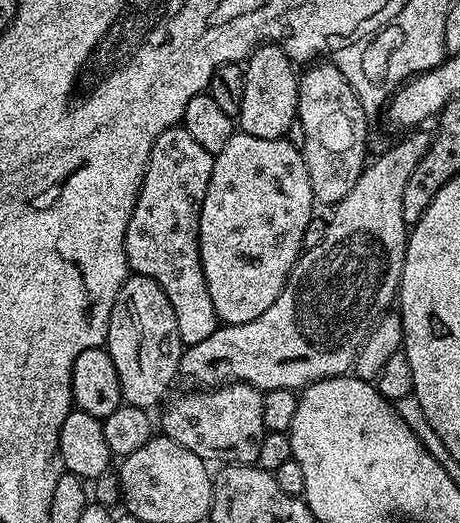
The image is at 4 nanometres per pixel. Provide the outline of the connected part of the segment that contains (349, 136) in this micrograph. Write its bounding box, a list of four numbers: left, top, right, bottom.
[297,61,370,205]

